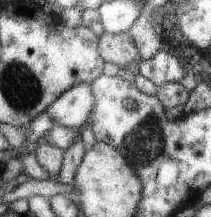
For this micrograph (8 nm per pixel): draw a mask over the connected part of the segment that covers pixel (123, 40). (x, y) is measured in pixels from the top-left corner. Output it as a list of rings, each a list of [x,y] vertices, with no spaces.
[[[103,32],[97,41],[100,55],[106,63],[116,64],[122,69],[133,61],[139,60],[135,43],[127,33]]]

